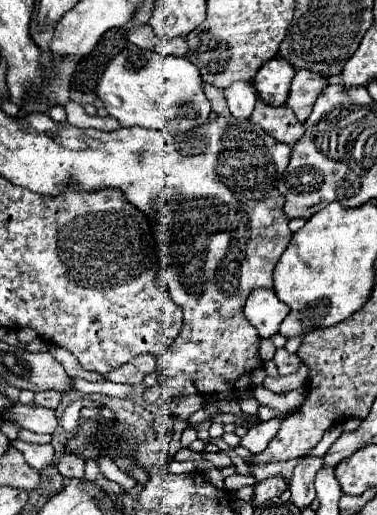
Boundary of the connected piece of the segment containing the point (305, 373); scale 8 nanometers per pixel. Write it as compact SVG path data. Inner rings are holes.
M300 361L298 369L294 373L290 373L290 375L284 375L284 377L278 377L278 379L266 377L264 387L274 391L274 393L286 393L286 391L302 387L308 379L310 379L310 367L304 361Z

